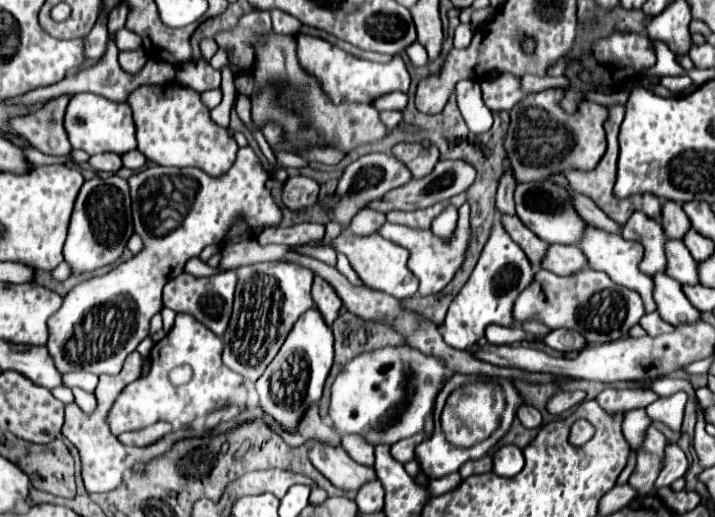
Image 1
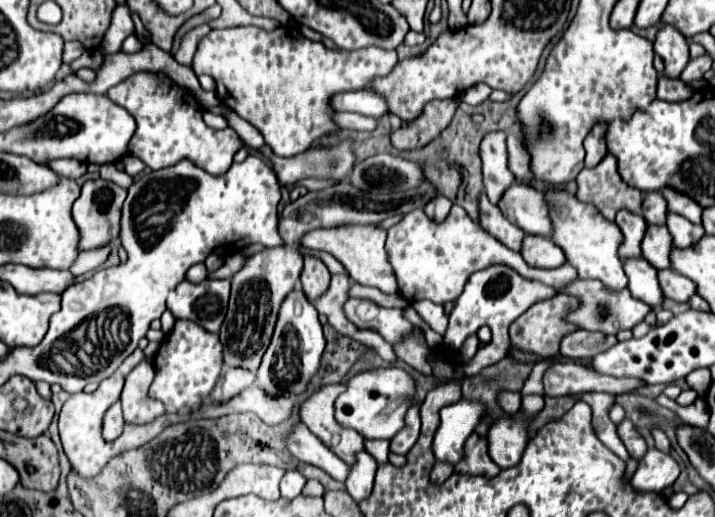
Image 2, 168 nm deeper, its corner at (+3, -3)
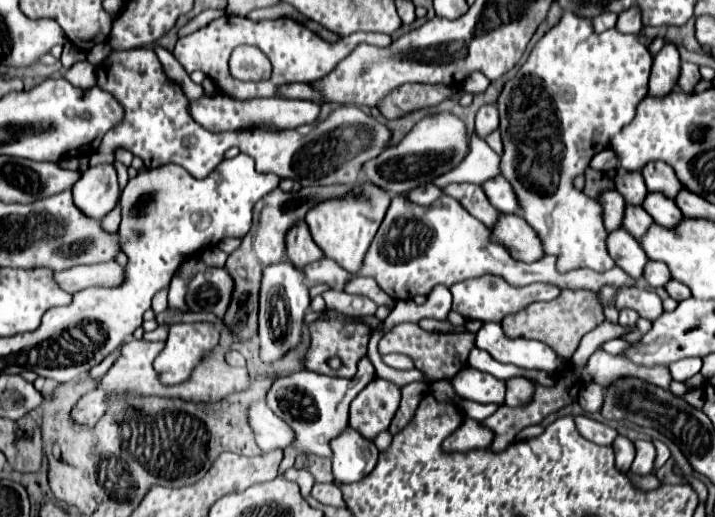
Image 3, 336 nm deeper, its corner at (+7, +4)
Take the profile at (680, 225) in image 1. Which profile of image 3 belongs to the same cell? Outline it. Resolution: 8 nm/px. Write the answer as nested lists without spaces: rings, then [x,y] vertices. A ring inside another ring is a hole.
[[[621,167],[617,169],[617,175],[615,175],[615,189],[623,195],[623,199],[629,205],[641,205],[645,195],[647,195],[643,175],[641,173],[629,173]]]

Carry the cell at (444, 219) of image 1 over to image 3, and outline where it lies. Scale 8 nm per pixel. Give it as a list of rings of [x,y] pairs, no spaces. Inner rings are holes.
[[[427,183],[423,187],[415,187],[413,191],[407,193],[409,201],[417,203],[417,205],[431,205],[433,201],[437,201],[443,195],[443,191],[439,187],[435,187],[433,183]]]

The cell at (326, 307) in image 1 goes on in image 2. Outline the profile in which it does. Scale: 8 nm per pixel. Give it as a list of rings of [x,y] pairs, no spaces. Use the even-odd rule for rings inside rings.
[[[305,256],[305,268],[301,272],[301,286],[303,286],[305,296],[311,302],[315,302],[317,296],[323,296],[323,292],[327,292],[329,280],[331,280],[331,272],[327,270],[327,266],[313,256]]]

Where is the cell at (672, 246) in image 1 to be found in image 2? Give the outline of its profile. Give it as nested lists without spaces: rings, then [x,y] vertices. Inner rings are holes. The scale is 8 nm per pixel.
[[[649,226],[647,234],[643,238],[643,258],[651,262],[657,270],[669,270],[671,268],[671,248],[673,240],[665,226]]]

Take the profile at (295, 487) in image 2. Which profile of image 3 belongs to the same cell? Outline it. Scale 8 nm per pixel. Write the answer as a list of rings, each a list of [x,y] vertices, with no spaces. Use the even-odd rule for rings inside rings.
[[[365,357],[361,361],[361,373],[353,379],[327,377],[311,371],[277,375],[273,379],[271,389],[267,391],[267,407],[271,407],[273,413],[281,417],[295,433],[295,445],[289,445],[285,449],[285,459],[281,463],[279,473],[283,473],[287,467],[293,467],[297,455],[303,455],[303,453],[331,457],[329,441],[349,425],[349,403],[373,379],[373,375],[375,375],[375,369],[371,361]]]

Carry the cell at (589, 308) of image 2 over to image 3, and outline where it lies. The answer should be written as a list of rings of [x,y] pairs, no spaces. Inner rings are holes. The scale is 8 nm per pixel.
[[[603,287],[599,291],[601,303],[609,303],[611,297],[615,297],[617,309],[629,307],[639,313],[639,317],[649,319],[651,323],[663,313],[661,299],[657,297],[655,291],[647,291],[643,287],[623,287],[623,289],[613,289],[613,287]]]

